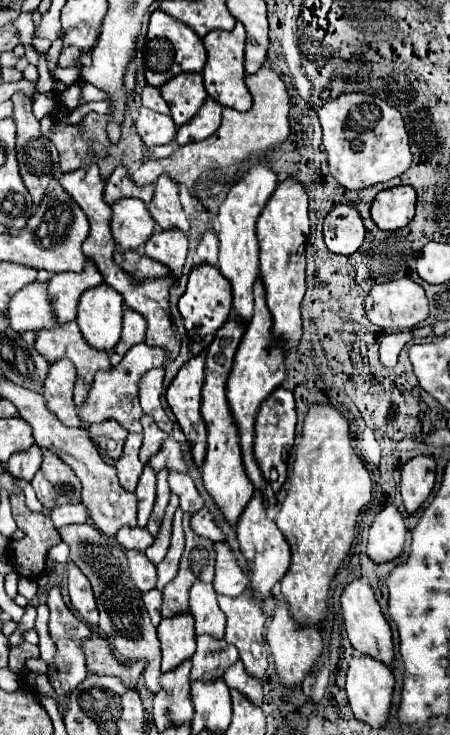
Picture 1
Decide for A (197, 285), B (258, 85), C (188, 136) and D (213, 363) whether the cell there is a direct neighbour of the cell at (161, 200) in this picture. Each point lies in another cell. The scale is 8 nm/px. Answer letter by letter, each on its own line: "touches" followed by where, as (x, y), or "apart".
A: apart
B: touches (167, 175)
C: apart
D: apart

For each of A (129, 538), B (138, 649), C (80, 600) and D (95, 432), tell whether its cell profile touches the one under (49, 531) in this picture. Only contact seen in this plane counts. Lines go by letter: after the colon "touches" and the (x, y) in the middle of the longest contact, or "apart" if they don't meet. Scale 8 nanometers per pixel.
A: apart
B: touches (59, 534)
C: apart
D: apart

